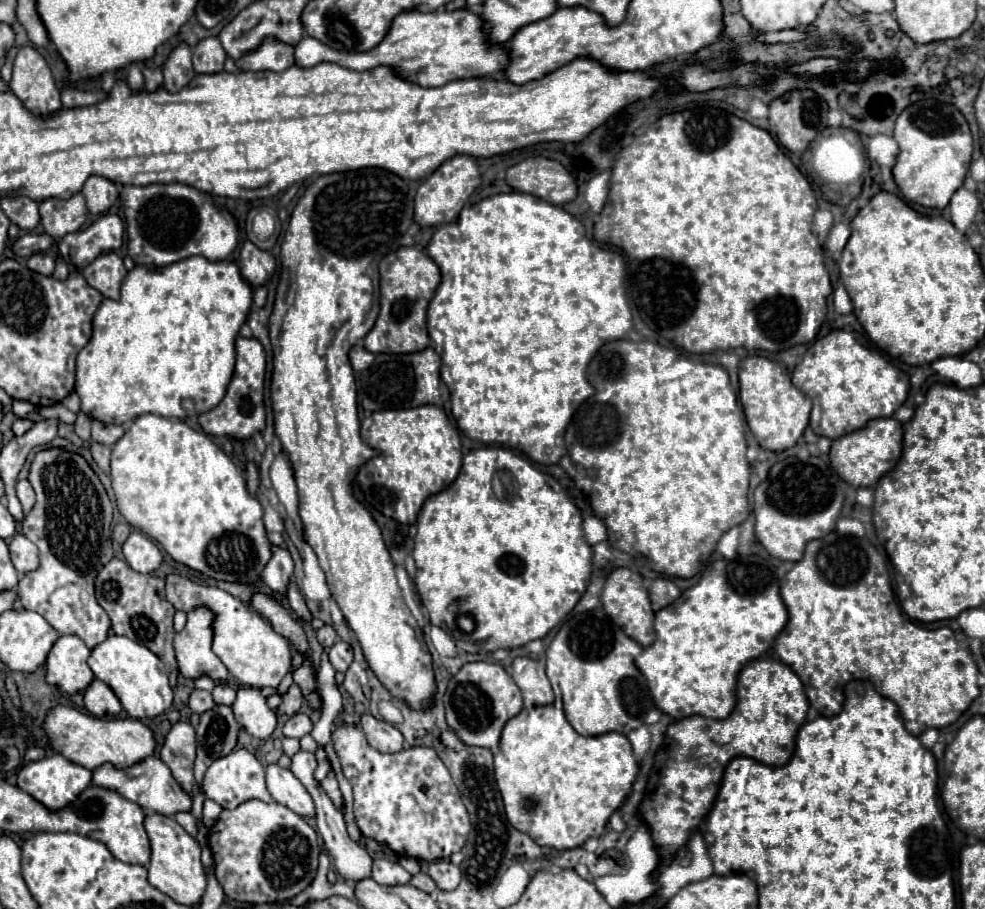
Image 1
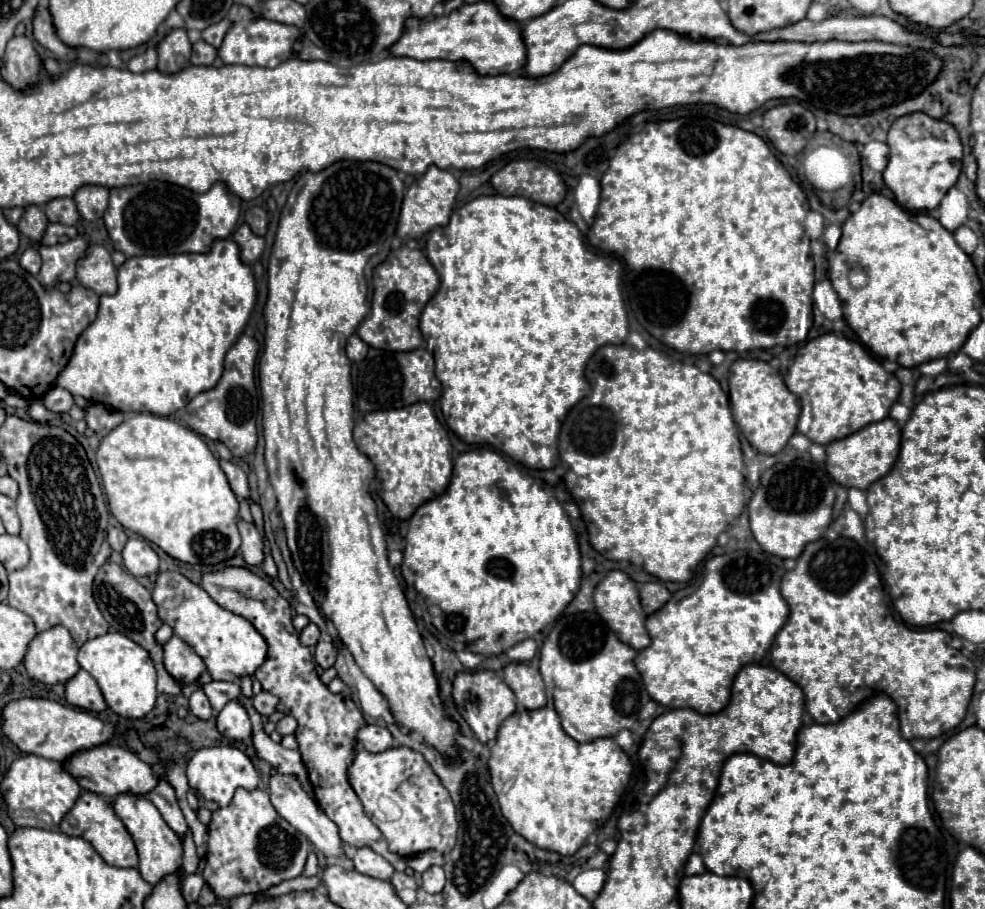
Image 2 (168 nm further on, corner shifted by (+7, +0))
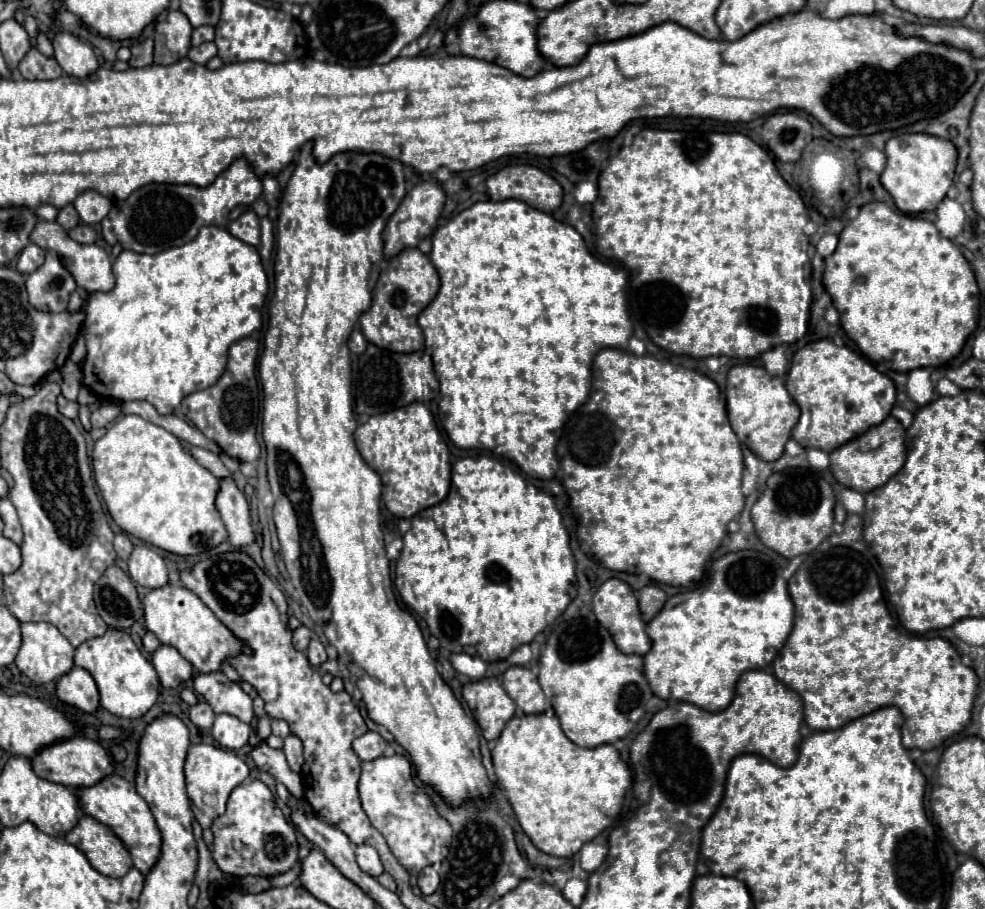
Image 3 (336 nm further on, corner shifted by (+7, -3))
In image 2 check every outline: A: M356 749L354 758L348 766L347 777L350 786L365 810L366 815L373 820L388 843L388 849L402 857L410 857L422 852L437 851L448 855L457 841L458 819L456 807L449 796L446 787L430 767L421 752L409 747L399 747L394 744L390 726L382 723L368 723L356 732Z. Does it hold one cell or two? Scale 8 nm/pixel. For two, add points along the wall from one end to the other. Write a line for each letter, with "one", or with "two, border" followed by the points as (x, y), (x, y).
A: two, border (395, 745), (378, 752), (357, 747)

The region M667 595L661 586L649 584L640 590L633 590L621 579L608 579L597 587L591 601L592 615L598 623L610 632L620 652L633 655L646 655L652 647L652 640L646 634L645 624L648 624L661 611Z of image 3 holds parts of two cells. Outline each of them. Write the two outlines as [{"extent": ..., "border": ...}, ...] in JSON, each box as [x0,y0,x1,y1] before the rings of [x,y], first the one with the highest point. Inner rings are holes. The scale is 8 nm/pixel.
[{"extent":[591,579,652,655],"border":[[[608,579],[597,587],[591,601],[592,615],[598,623],[610,632],[620,652],[633,655],[646,655],[652,647],[652,640],[646,634],[644,620],[641,619],[636,591],[621,579]]]},{"extent":[636,583,668,624],"border":[[[653,583],[643,589],[637,590],[636,597],[641,611],[641,619],[644,620],[644,624],[648,624],[661,611],[668,598],[661,586]]]}]

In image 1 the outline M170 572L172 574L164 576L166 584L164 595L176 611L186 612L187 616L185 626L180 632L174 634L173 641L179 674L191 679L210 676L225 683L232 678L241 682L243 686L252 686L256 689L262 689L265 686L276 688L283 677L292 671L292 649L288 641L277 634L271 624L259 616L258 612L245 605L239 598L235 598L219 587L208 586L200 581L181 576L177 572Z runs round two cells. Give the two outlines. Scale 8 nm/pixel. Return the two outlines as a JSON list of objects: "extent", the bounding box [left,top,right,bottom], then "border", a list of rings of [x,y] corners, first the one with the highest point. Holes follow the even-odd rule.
[{"extent":[164,572,292,689],"border":[[[170,572],[172,574],[164,576],[164,595],[168,603],[171,603],[176,611],[189,613],[195,611],[195,608],[207,607],[208,611],[212,612],[212,652],[223,662],[230,677],[241,682],[243,686],[256,689],[265,686],[276,688],[283,677],[292,671],[292,649],[288,641],[239,598],[219,587],[208,586],[177,572]]]},{"extent":[173,607,231,683],"border":[[[200,607],[186,616],[185,626],[173,641],[179,674],[191,679],[210,676],[226,683],[231,678],[229,671],[212,652],[212,612]]]}]

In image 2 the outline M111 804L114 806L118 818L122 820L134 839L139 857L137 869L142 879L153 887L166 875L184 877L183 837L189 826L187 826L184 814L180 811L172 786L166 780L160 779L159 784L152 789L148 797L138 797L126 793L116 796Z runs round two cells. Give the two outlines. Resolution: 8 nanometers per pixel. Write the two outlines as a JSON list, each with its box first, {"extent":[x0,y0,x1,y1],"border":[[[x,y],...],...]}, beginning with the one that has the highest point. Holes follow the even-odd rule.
[{"extent":[148,779,189,837],"border":[[[160,779],[156,788],[153,788],[152,792],[148,794],[148,798],[158,808],[160,815],[168,823],[168,827],[172,828],[173,832],[180,834],[180,837],[184,837],[189,826],[187,826],[184,814],[180,811],[172,786],[166,780]]]},{"extent":[111,793,184,886],"border":[[[130,793],[116,796],[111,803],[114,810],[126,826],[128,832],[134,839],[138,851],[138,872],[144,881],[155,886],[162,881],[166,875],[176,875],[179,878],[184,877],[183,873],[183,837],[180,834],[173,832],[172,828],[168,827],[168,823],[160,815],[158,808],[152,804],[148,797],[134,796]]]}]

